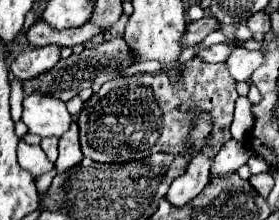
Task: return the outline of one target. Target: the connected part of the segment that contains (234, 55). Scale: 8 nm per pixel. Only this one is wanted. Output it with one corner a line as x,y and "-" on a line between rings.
235,46
231,50
231,56
227,56
227,60
225,60
225,66
237,82
247,82
251,78
253,70
261,66
261,62
263,62
263,54
259,50
251,52
251,50

